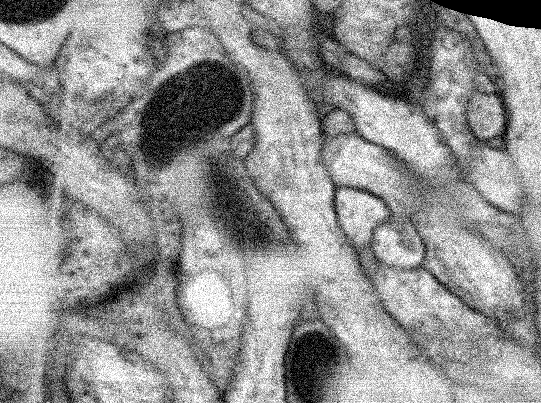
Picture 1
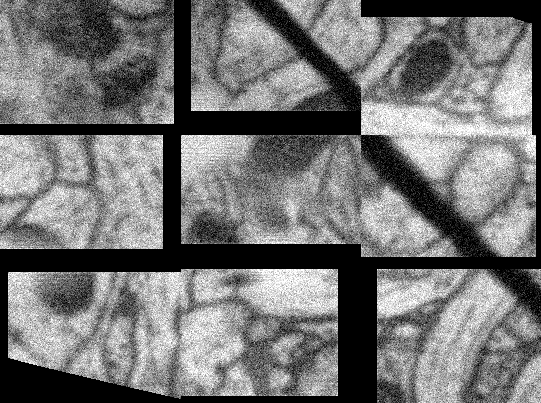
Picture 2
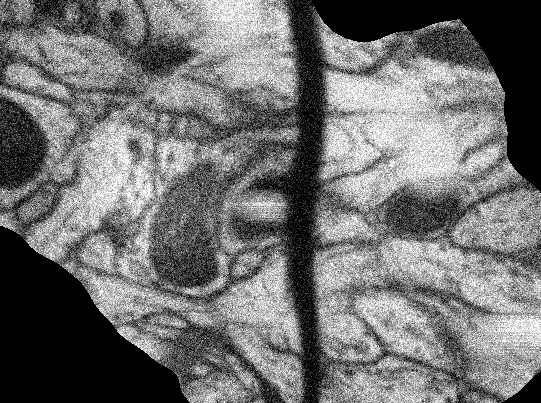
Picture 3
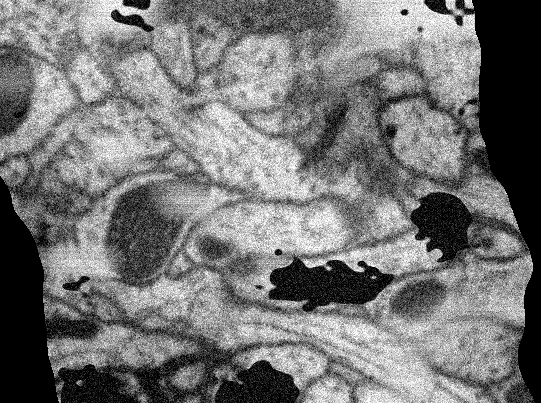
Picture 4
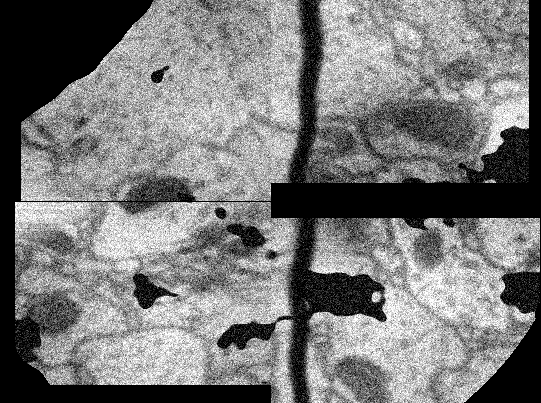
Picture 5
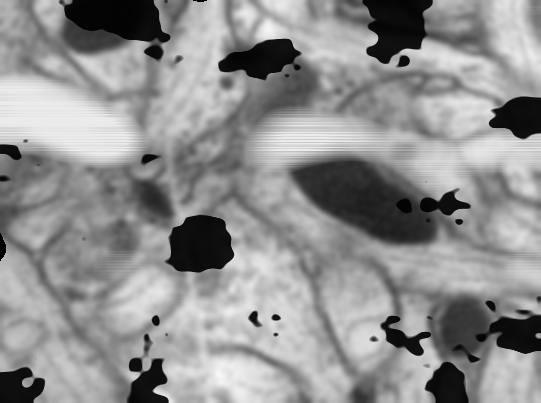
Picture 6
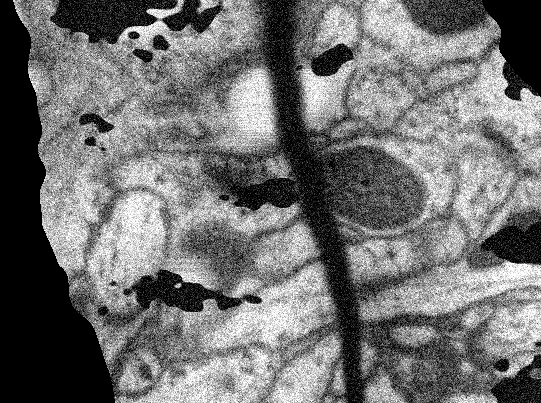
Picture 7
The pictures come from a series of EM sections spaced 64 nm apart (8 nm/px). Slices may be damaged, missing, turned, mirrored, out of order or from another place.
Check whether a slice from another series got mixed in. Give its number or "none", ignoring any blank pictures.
5

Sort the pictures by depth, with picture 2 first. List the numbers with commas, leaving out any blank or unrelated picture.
2, 6, 3, 1, 4, 7

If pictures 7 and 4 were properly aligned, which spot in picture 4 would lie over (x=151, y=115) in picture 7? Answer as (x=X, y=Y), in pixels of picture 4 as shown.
(x=355, y=47)

